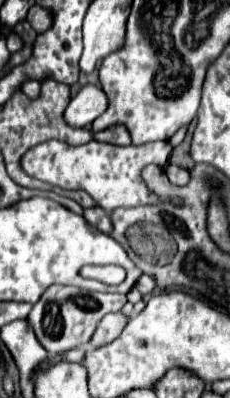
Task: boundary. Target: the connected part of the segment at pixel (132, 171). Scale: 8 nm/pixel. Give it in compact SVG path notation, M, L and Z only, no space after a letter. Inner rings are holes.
M98 141L80 145L78 147L78 189L86 191L106 213L112 213L118 207L154 205L160 201L160 197L146 187L142 179L142 169L150 163L166 167L170 151L172 151L172 145L166 141L128 145L128 147L116 147L116 145L98 143Z

